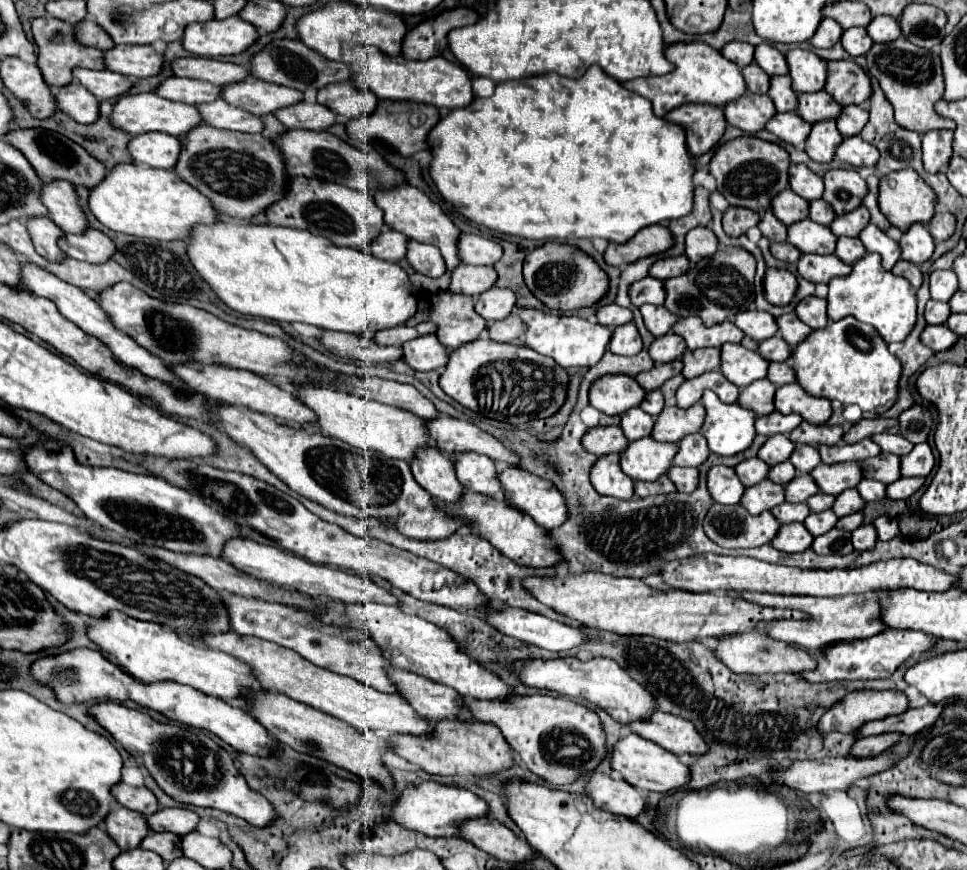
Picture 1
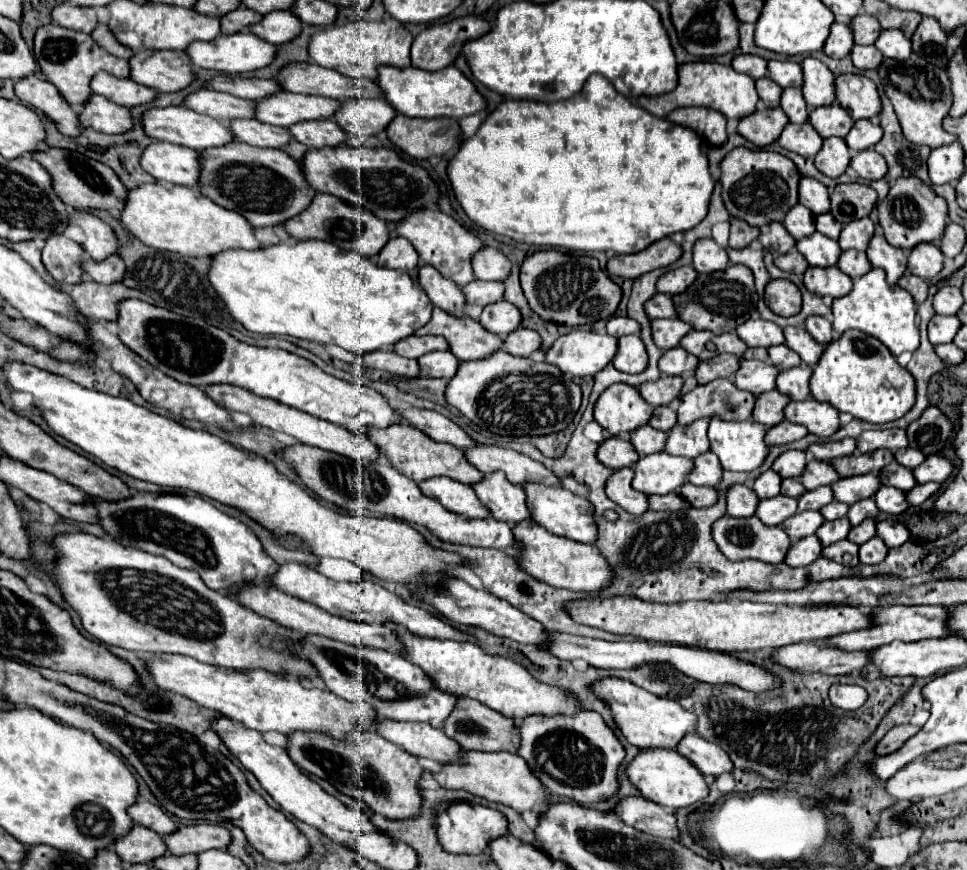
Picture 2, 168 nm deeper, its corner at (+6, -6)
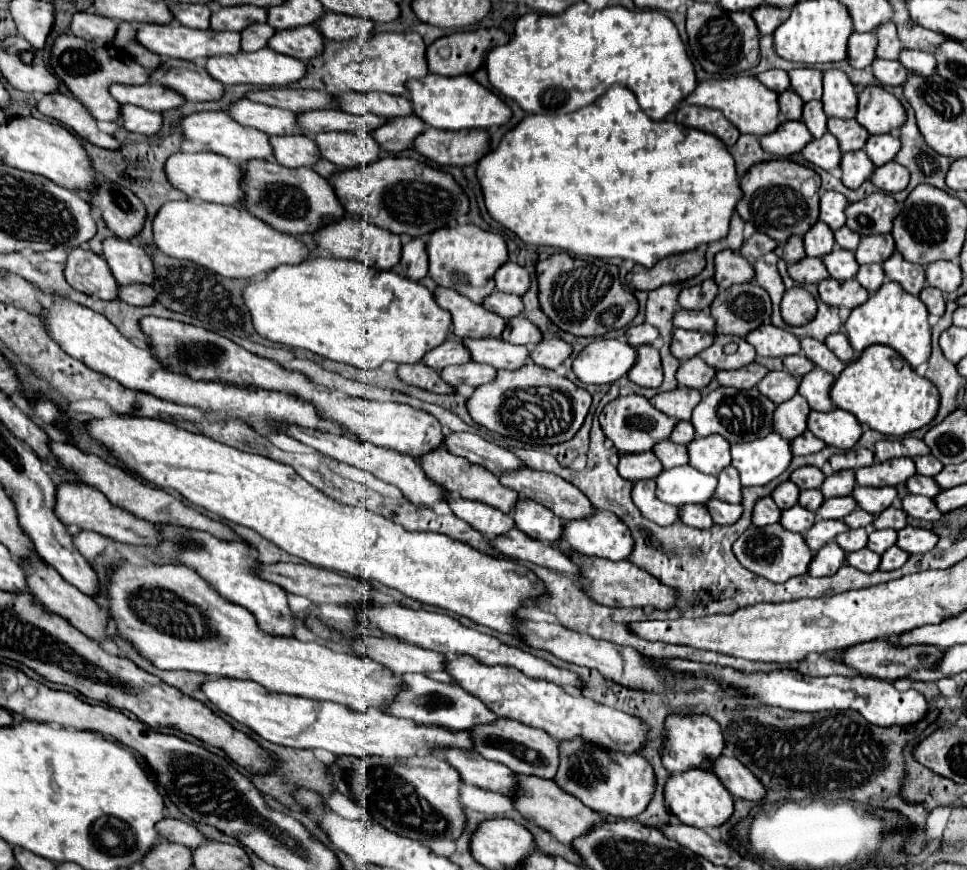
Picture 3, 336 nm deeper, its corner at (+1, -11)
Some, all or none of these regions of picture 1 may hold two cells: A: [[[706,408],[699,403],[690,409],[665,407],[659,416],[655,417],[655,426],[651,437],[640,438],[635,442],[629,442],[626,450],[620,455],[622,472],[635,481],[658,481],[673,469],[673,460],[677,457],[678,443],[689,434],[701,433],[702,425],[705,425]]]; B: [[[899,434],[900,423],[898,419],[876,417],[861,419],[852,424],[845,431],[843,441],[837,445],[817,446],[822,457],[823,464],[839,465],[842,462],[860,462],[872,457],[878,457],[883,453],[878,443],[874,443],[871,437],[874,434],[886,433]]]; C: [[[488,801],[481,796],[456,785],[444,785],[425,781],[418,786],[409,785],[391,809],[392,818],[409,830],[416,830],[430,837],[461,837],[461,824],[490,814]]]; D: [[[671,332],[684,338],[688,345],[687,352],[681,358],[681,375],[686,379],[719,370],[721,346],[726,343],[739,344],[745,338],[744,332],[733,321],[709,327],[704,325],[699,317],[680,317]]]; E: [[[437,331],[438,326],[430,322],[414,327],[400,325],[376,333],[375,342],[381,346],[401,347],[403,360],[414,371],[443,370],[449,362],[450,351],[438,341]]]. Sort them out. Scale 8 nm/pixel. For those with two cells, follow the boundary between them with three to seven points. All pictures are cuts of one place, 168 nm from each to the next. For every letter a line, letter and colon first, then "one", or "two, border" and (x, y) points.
A: two, border (651, 437), (658, 441), (677, 443)
B: two, border (870, 438), (867, 437), (856, 443), (842, 442)
C: one
D: two, border (720, 347), (709, 346), (688, 349)
E: two, border (434, 335), (427, 333), (414, 337), (401, 347)

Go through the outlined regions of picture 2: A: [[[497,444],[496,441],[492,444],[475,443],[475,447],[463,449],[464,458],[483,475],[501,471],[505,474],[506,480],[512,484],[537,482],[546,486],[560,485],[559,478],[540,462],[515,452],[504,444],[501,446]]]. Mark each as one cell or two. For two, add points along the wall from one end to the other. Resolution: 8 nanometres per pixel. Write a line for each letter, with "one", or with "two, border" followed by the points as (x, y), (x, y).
A: one

